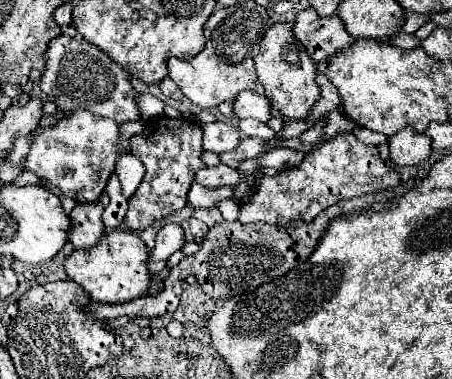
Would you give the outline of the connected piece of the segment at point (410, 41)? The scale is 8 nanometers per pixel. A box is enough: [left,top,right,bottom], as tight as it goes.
[386,33,420,49]

